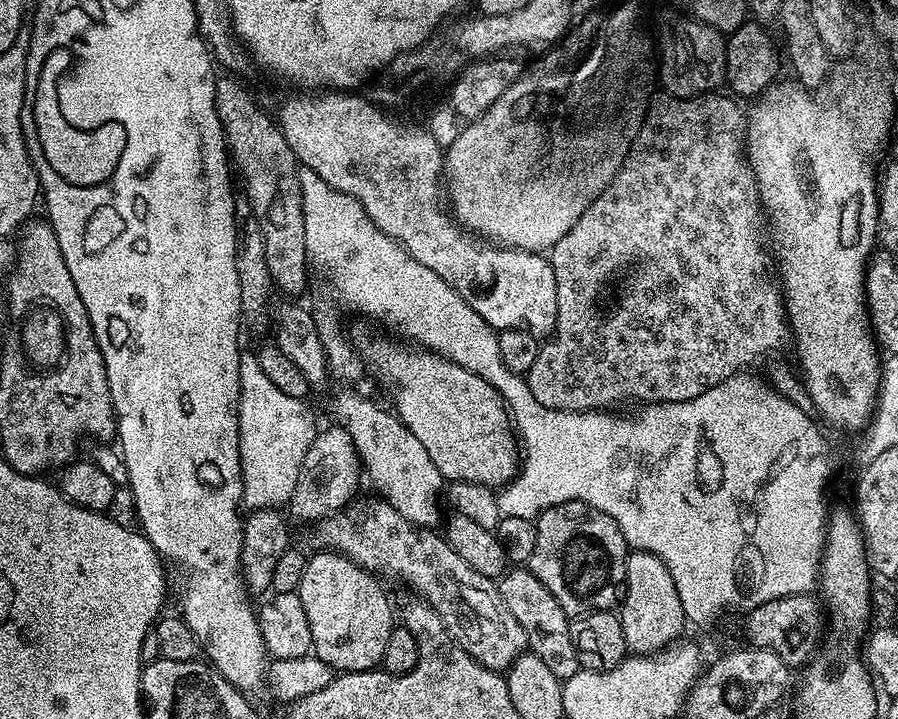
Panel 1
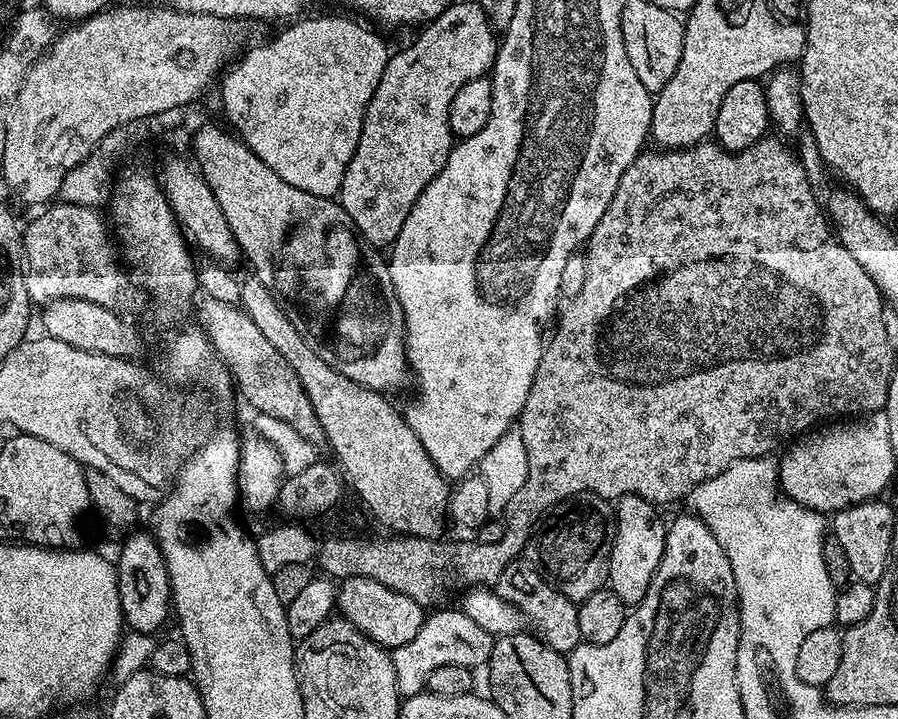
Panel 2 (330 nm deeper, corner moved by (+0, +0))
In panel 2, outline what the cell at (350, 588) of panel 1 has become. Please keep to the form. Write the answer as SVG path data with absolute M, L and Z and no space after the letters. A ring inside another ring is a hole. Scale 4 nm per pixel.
M361 576L350 578L339 585L336 608L339 615L351 622L366 638L389 650L406 646L406 642L410 642L410 638L414 638L418 630L422 630L426 619L422 605L406 598L406 594L398 594L382 586L382 582L374 582Z

